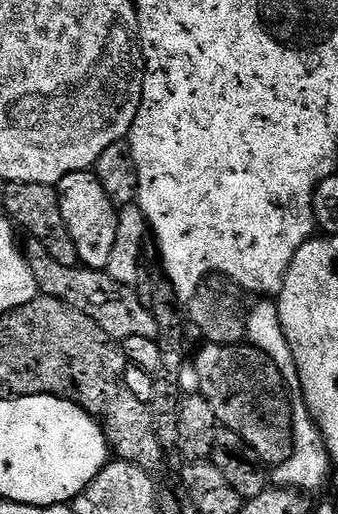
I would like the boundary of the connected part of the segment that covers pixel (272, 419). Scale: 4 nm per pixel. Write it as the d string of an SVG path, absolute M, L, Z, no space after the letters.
M201 345L194 365L200 377L200 395L214 408L217 423L230 432L238 432L269 467L284 466L292 455L292 401L282 380L282 372L256 346Z

